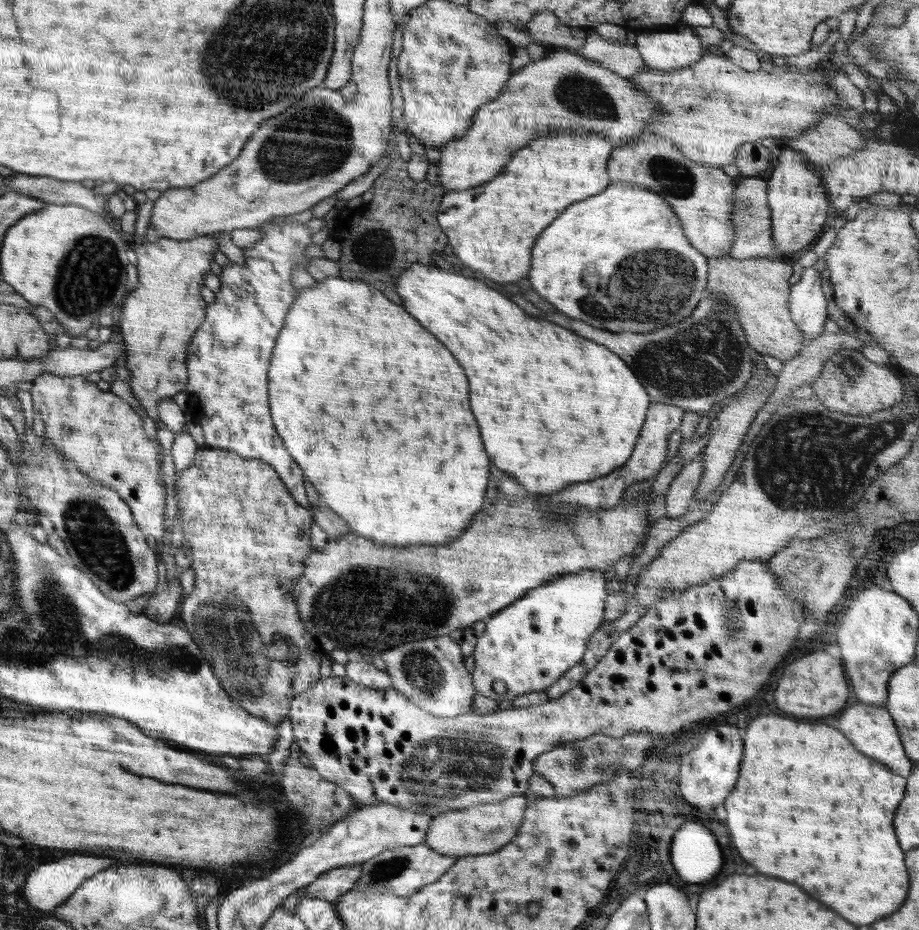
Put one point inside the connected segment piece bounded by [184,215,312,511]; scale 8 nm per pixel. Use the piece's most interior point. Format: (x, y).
(227, 360)

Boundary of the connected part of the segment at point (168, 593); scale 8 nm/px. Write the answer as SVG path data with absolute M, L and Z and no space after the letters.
M179 579L170 581L170 585L162 587L152 599L148 599L145 604L143 614L154 622L170 623L170 619L180 604L183 593Z

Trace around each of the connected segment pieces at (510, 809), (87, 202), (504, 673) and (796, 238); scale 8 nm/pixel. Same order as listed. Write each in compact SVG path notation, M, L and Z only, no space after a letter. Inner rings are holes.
M516 794L502 802L451 810L432 819L423 843L438 854L458 857L496 852L517 835L526 807L524 795Z
M16 173L4 177L4 190L26 194L39 198L48 205L80 205L88 210L97 211L102 208L100 195L94 194L80 182L62 181L49 176Z
M585 568L577 573L565 574L564 578L558 576L529 590L522 598L485 620L484 632L473 652L475 666L471 675L477 692L494 700L513 699L529 692L538 692L552 686L569 668L580 663L588 639L602 625L607 597L604 573L600 569ZM496 680L506 684L503 695L496 693L492 687Z
M783 149L778 166L767 181L767 201L770 210L772 242L782 258L796 254L804 246L813 243L824 230L830 202L821 179L809 170L804 155L795 149Z

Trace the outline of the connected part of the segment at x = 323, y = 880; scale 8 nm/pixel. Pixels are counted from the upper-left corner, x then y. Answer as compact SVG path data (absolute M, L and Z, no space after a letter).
M361 864L341 866L327 870L308 886L303 886L292 893L283 901L280 908L293 912L299 898L304 895L334 902L341 894L352 889L361 876Z

